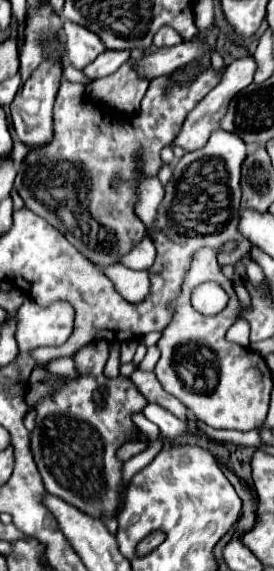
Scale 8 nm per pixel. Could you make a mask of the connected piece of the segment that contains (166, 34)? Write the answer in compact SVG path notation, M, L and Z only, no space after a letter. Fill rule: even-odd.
M163 27L163 29L155 35L153 45L155 45L155 47L173 47L173 45L177 45L177 43L181 43L181 41L183 41L183 37L181 37L175 29Z

